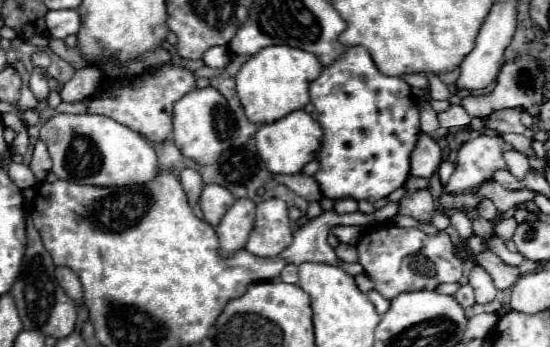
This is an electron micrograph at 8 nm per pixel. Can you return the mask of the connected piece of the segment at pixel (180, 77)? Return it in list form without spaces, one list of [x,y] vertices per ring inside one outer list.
[[[164,65],[158,73],[144,77],[140,85],[130,85],[130,83],[116,85],[114,97],[90,97],[88,113],[106,115],[134,129],[136,133],[144,133],[150,141],[164,141],[172,133],[172,105],[192,89],[196,89],[194,73],[176,65]]]

